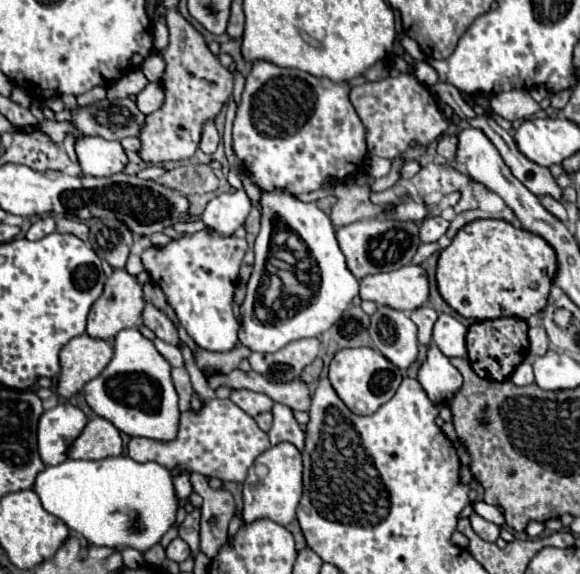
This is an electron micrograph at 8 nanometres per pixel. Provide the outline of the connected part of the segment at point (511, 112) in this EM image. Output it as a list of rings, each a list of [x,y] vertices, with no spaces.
[[[509,90],[495,94],[491,96],[491,108],[505,120],[525,120],[541,110],[527,90]]]

